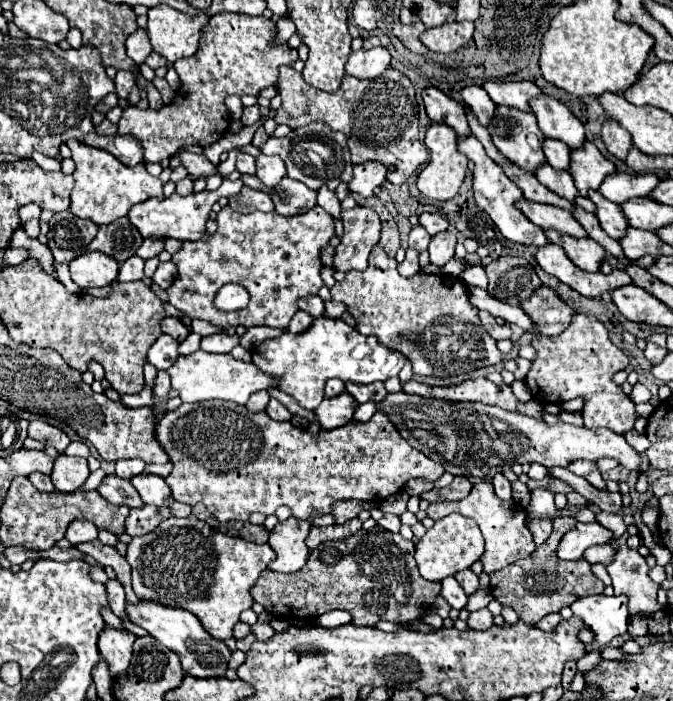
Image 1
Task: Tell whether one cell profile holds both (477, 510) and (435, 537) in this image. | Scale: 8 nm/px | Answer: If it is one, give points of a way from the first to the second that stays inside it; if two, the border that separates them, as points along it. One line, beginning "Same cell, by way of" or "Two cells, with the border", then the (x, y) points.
Two cells, with the border (435, 521), (458, 513), (466, 516), (466, 518), (471, 518), (478, 524), (485, 540), (485, 552), (480, 560)

